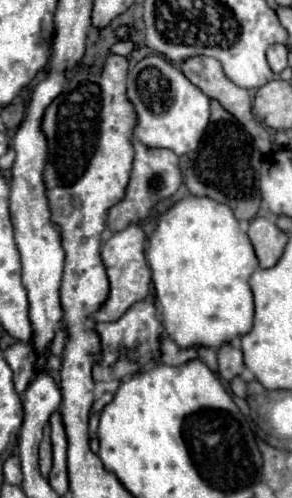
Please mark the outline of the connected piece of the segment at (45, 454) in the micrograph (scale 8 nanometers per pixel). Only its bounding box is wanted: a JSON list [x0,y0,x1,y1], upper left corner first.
[39,426,51,478]

